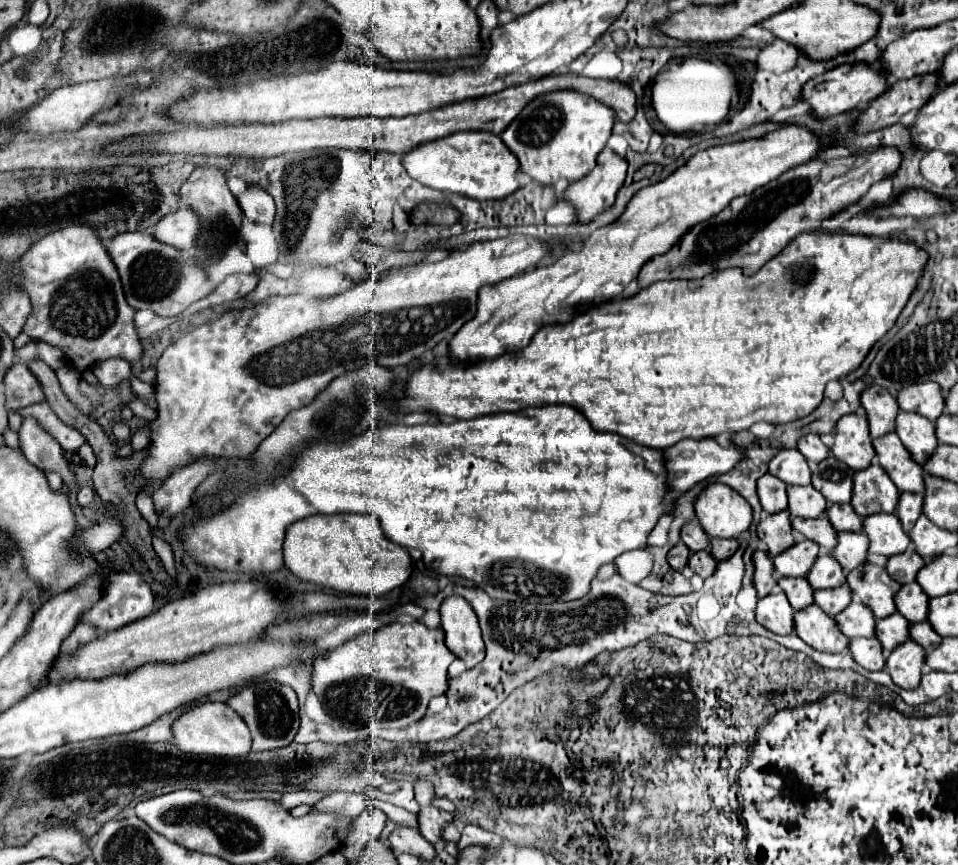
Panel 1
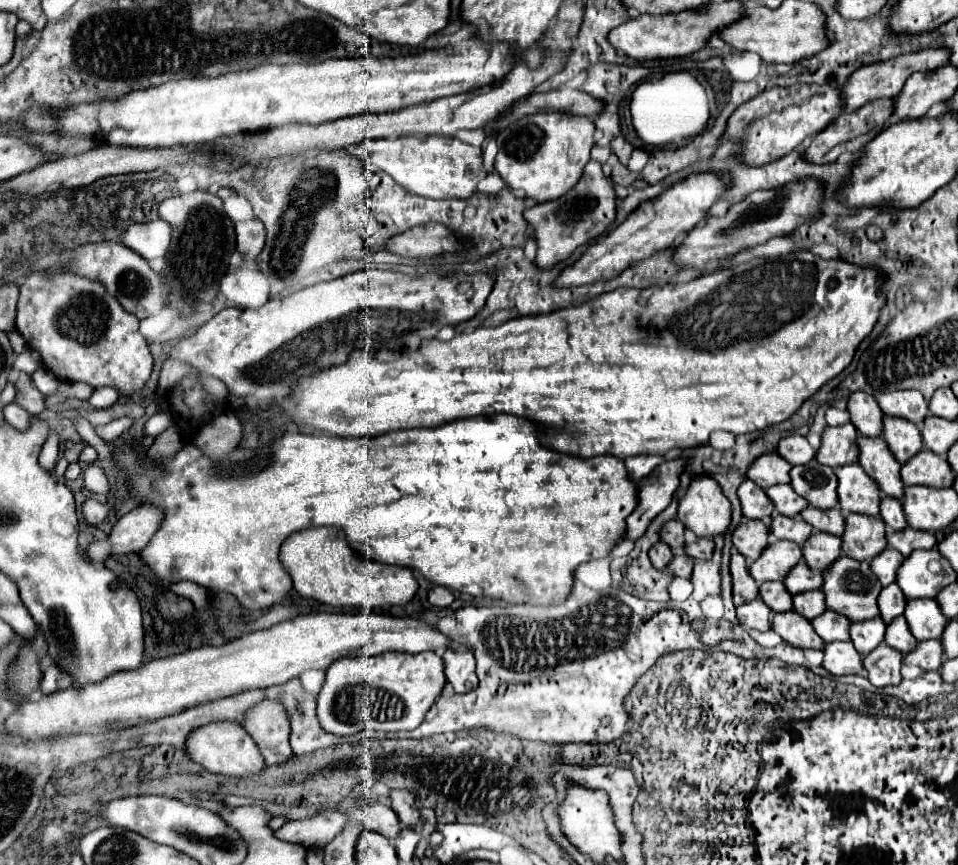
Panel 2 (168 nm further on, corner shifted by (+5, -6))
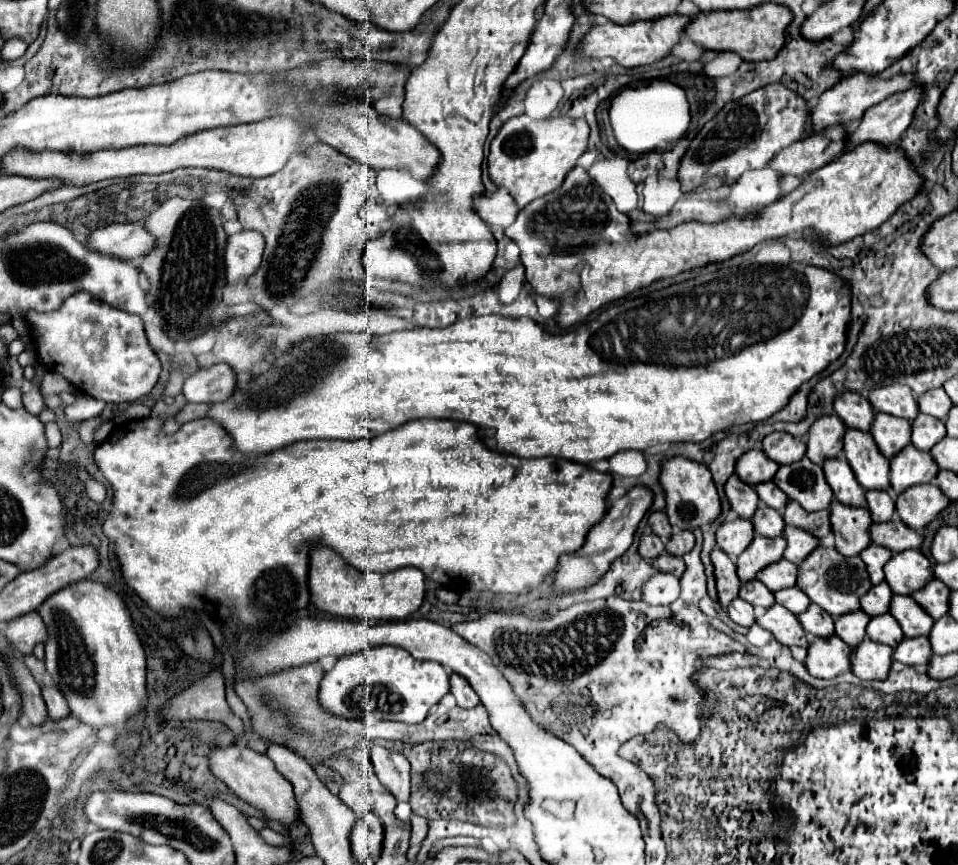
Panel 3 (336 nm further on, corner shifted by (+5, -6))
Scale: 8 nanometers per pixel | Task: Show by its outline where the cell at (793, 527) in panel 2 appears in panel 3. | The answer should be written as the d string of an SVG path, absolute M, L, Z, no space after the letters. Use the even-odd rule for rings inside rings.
M761 502L755 516L753 516L753 526L755 526L755 532L759 536L777 538L777 536L783 536L785 522L783 522L783 516L777 510L773 510L773 508L769 508Z

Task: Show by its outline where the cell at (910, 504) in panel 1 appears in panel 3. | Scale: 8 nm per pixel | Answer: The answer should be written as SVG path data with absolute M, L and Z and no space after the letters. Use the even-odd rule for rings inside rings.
M869 490L865 496L867 496L867 508L871 512L873 522L889 522L889 518L893 518L895 502L889 492Z

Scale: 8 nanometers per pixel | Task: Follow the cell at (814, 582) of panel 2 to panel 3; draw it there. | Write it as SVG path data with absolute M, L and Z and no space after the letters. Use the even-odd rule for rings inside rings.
M781 560L781 562L777 562L773 566L767 566L765 570L761 570L761 574L757 574L757 578L761 582L765 582L765 586L771 592L777 592L777 590L795 586L797 584L797 572L799 572L799 568L793 562Z

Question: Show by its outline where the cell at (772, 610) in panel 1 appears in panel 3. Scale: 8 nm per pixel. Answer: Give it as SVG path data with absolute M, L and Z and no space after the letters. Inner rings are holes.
M735 598L735 600L729 604L727 614L729 614L729 618L731 618L735 624L739 624L739 626L749 628L749 626L755 624L753 606L749 606L749 602L745 602L745 600L741 600L741 598Z

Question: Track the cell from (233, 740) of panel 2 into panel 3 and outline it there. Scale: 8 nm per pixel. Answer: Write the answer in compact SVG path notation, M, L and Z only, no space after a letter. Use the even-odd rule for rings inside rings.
M231 744L227 748L213 748L209 756L209 770L223 780L231 792L235 792L241 800L249 802L251 806L263 810L267 818L279 822L293 822L297 818L297 804L293 798L293 786L273 768L273 762L245 744Z

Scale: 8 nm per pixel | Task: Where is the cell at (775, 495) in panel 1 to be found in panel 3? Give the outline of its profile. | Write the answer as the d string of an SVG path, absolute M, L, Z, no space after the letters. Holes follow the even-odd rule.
M733 474L729 478L729 482L725 484L725 494L727 494L729 502L731 502L731 510L737 512L741 518L749 518L751 520L755 516L755 510L757 510L757 504L759 504L759 496L737 474Z

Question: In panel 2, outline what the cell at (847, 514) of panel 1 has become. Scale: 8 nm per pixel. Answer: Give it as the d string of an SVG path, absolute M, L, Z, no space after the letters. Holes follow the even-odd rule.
M809 506L799 514L799 518L809 522L819 532L841 536L843 530L845 530L845 518L843 518L843 514L837 506L831 508L831 510L819 510L819 508Z

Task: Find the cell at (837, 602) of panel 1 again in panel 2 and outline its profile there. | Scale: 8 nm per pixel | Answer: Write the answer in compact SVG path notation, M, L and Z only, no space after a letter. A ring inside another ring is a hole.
M807 590L807 592L793 596L793 610L803 614L807 620L825 612L827 608L825 608L825 600L823 600L821 590Z

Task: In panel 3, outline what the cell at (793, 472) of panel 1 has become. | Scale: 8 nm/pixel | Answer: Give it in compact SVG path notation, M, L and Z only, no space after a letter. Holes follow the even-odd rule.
M753 448L737 460L737 470L735 472L749 486L757 486L761 482L773 480L777 470L779 470L777 462L773 462L761 448Z

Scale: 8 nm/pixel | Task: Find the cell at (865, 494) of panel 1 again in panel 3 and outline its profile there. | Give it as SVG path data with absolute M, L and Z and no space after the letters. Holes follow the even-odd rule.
M841 458L825 460L823 470L825 470L825 478L827 478L827 482L829 482L831 490L833 490L833 496L841 504L857 506L857 508L867 506L865 490L855 480L855 474L853 474L853 470L851 470L847 460L841 460Z

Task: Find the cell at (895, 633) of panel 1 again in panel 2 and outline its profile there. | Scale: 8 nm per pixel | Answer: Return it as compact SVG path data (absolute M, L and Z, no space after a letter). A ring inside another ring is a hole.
M869 618L869 622L855 622L849 630L853 646L865 656L877 648L885 636L885 622L881 618Z

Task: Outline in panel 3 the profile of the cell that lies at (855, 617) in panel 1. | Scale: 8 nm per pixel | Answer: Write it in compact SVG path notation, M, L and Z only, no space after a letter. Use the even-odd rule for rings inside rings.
M809 606L809 610L805 614L799 616L801 626L805 628L805 632L813 634L813 636L821 636L821 638L829 638L835 634L835 620L825 614L825 610L821 610L819 606Z

